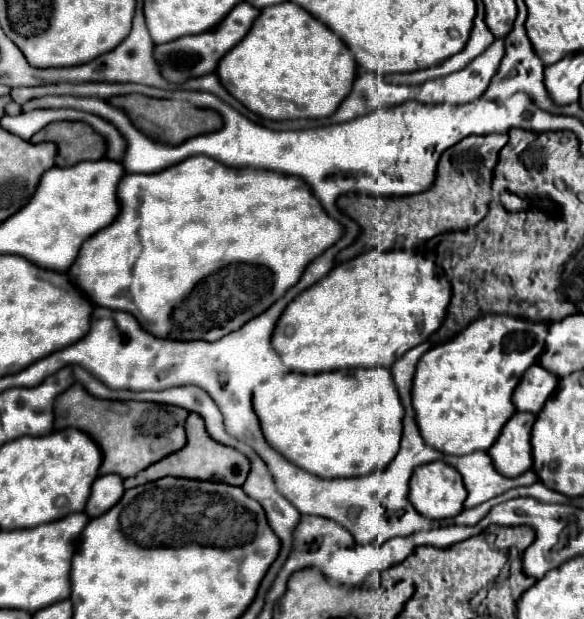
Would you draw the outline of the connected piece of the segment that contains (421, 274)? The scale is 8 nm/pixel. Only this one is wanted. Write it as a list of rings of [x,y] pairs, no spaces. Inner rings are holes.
[[[370,249],[350,261],[338,263],[324,279],[302,291],[282,313],[274,329],[274,347],[284,357],[296,357],[298,373],[322,373],[352,367],[390,367],[412,347],[430,339],[446,317],[452,299],[452,281],[436,263],[418,253],[408,251],[378,251]],[[304,357],[308,357],[308,371],[304,371]]]

